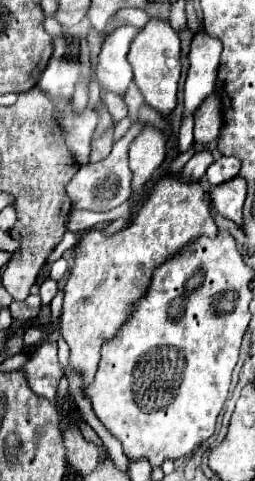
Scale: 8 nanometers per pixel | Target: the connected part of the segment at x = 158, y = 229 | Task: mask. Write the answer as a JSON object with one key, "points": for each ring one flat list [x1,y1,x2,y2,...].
{"points":[[162,177,150,197,140,205,126,229,116,235,90,231,82,237,76,249,76,263,64,287,64,333,72,353,72,369,82,379,82,395,96,375,100,361,100,347,112,339,116,331,128,321,136,303,146,295,154,269,160,259,172,259,184,247,200,237,214,239,218,227,210,213,210,201,200,183,184,183,178,177]]}

